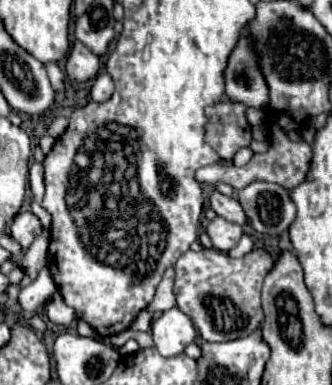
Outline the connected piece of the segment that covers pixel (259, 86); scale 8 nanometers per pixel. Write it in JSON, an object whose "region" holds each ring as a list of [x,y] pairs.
{"region":[[[246,30],[240,36],[238,46],[232,50],[226,76],[226,96],[232,102],[264,110],[268,106],[268,90],[262,74],[258,74],[258,62],[254,62],[254,50],[246,46]]]}

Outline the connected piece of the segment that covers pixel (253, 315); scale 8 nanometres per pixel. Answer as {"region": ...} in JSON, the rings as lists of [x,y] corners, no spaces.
{"region":[[[254,248],[242,258],[230,258],[220,250],[200,252],[188,250],[174,264],[176,280],[174,294],[176,306],[190,316],[200,336],[206,342],[226,342],[234,338],[242,338],[256,330],[256,326],[264,320],[262,304],[260,304],[260,288],[264,276],[272,270],[274,258],[266,248]]]}

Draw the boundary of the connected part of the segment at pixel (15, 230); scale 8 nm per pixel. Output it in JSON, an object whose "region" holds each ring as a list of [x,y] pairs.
{"region":[[[30,210],[20,212],[20,214],[14,218],[12,226],[10,226],[10,236],[22,246],[22,250],[26,250],[42,232],[44,232],[42,222],[40,222],[38,216],[32,214]]]}

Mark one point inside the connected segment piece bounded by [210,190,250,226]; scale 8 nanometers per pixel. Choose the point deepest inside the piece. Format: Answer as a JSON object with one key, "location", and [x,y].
{"location":[228,208]}

